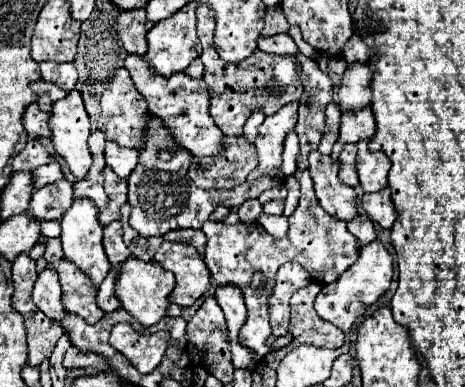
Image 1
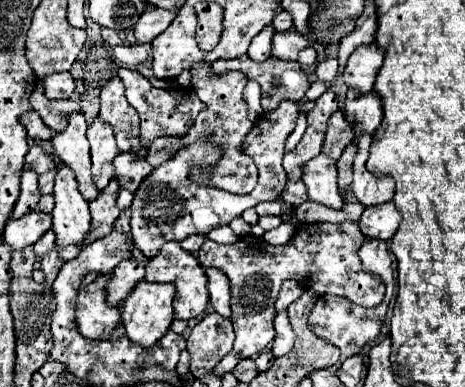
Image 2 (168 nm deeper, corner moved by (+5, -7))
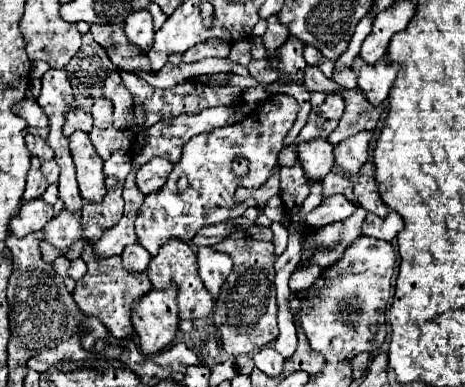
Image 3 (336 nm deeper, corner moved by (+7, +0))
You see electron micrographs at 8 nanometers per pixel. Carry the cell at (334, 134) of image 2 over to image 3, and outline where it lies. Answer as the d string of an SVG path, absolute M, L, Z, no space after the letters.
M351 89L343 93L343 99L347 103L345 111L340 119L338 127L329 135L329 143L337 145L339 141L365 131L365 129L375 129L383 107L373 107L365 99L365 95L359 89Z

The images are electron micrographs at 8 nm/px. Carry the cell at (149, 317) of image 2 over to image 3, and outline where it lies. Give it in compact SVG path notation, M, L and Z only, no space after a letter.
M177 287L151 289L133 303L131 323L139 337L141 353L159 353L173 343L177 333Z

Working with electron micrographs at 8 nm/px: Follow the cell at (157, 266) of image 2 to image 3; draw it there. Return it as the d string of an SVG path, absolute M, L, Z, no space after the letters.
M169 239L165 245L161 245L159 253L149 263L147 275L149 275L149 281L153 283L155 289L169 287L171 283L175 283L179 287L177 305L179 305L179 317L181 319L195 321L199 317L207 317L213 311L213 297L209 295L209 291L205 291L203 281L197 275L197 257L195 257L195 251L185 241Z

